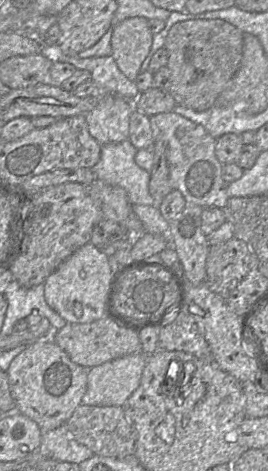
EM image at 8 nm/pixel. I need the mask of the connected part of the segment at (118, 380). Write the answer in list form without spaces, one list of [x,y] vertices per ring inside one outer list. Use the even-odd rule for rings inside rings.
[[[130,354],[89,370],[87,390],[82,404],[123,407],[139,387],[148,355]]]

